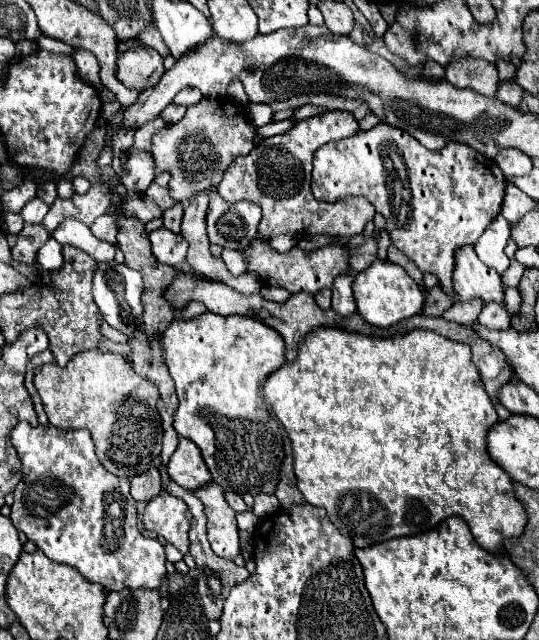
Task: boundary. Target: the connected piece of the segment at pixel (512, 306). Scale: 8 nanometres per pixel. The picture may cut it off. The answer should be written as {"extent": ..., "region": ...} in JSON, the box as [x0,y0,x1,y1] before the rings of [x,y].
{"extent":[506,286,522,316],"region":[[[506,286],[506,310],[508,310],[510,316],[514,316],[520,310],[520,302],[522,302],[520,292],[516,288]]]}

